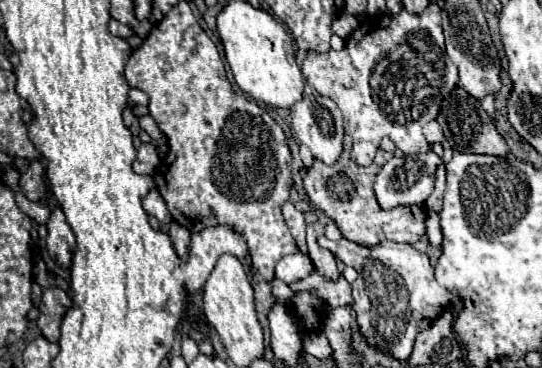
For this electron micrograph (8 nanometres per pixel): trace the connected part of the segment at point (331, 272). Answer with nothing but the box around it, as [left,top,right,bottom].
[307,224,341,280]

